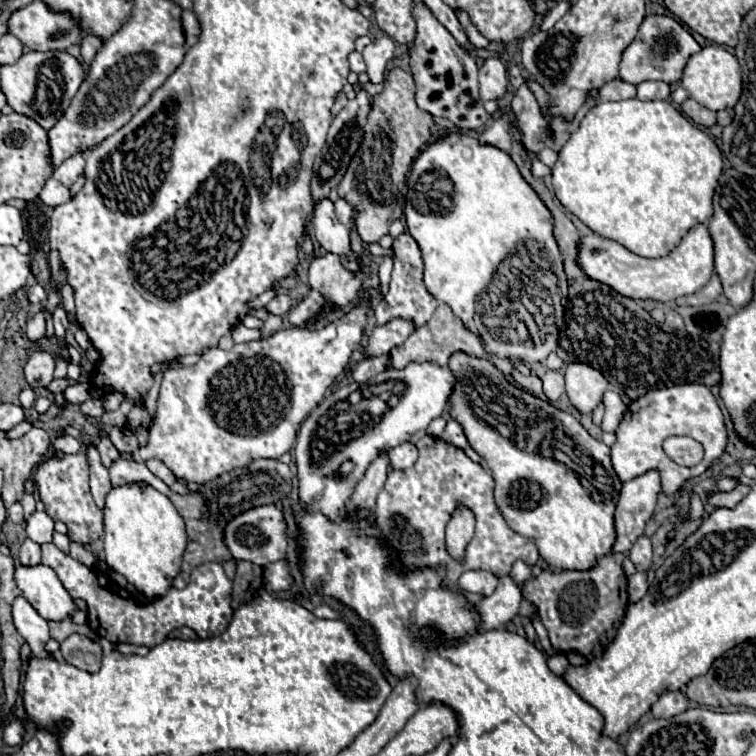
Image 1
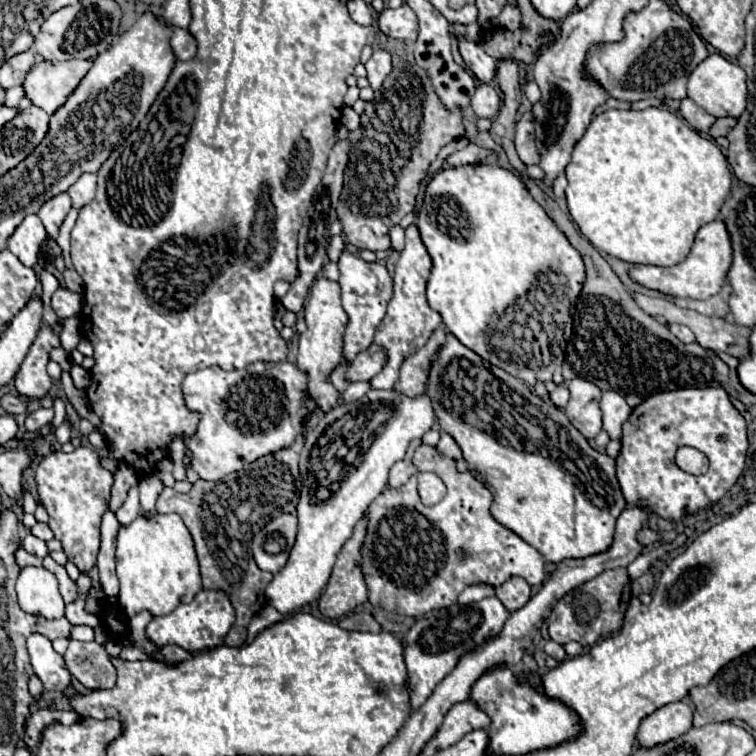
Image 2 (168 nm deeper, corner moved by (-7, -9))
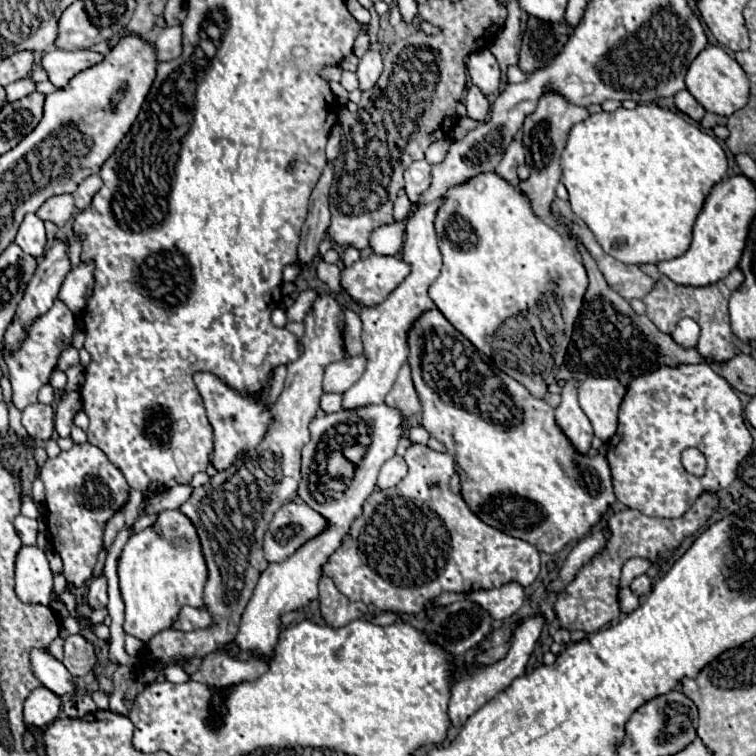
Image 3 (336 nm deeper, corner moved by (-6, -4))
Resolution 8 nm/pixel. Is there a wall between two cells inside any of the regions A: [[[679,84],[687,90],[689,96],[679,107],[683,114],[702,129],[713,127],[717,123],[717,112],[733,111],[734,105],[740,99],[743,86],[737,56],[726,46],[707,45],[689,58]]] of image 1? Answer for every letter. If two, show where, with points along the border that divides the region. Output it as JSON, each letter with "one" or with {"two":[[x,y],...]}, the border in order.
{"A":{"two":[[688,97],[694,98],[701,105],[716,112]]}}

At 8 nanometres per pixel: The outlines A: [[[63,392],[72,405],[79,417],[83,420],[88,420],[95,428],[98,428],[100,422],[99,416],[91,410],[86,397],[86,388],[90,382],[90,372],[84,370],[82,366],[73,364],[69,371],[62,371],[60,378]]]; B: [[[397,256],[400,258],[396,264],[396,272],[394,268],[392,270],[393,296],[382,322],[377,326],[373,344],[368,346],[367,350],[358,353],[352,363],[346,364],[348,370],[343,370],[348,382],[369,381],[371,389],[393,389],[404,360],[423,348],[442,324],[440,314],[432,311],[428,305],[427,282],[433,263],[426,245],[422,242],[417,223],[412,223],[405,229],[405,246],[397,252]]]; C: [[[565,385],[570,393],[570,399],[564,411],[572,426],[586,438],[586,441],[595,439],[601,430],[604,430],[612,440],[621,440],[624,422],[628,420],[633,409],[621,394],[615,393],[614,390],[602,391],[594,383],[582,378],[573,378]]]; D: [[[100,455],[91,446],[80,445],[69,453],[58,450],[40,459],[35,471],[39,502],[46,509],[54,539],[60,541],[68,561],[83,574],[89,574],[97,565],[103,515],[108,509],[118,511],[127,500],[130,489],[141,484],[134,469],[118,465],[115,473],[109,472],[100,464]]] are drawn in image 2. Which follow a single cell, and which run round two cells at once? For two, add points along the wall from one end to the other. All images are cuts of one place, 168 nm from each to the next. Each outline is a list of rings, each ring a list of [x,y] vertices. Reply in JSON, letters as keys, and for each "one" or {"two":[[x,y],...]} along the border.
{"A":{"two":[[69,371],[72,383],[85,391]]},"B":{"two":[[373,343],[376,343],[385,351],[385,361],[379,371],[369,381]]},"C":{"two":[[603,391],[598,403],[601,413],[601,429]]},"D":{"two":[[114,473],[114,480],[110,488],[109,508]]}}

